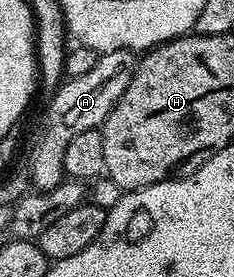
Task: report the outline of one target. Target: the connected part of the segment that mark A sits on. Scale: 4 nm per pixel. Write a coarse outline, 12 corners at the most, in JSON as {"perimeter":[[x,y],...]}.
{"perimeter":[[104,51],[59,84],[35,147],[36,192],[64,182],[65,148],[102,128],[133,81],[134,51]]}

